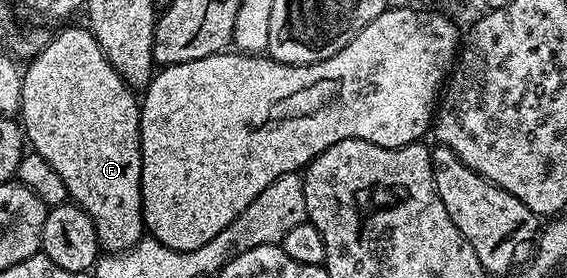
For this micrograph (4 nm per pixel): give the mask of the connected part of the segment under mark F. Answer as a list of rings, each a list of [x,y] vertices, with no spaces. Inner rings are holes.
[[[73,26],[52,35],[26,66],[21,76],[19,122],[32,153],[43,156],[63,176],[70,199],[91,216],[102,251],[131,249],[146,233],[141,211],[138,95],[111,68],[87,28]]]

